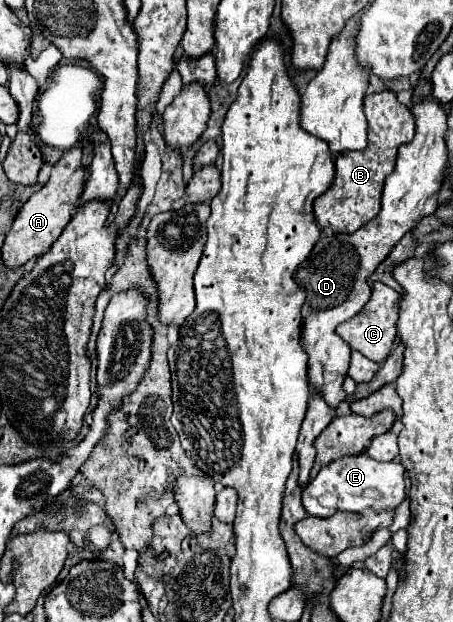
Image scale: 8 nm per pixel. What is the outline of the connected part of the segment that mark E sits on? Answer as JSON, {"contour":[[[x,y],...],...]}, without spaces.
{"contour":[[[366,453],[360,455],[344,455],[326,467],[312,479],[302,491],[302,505],[308,515],[328,519],[336,511],[350,513],[370,513],[372,509],[398,507],[404,501],[404,467],[398,463],[382,463],[370,459]]]}

